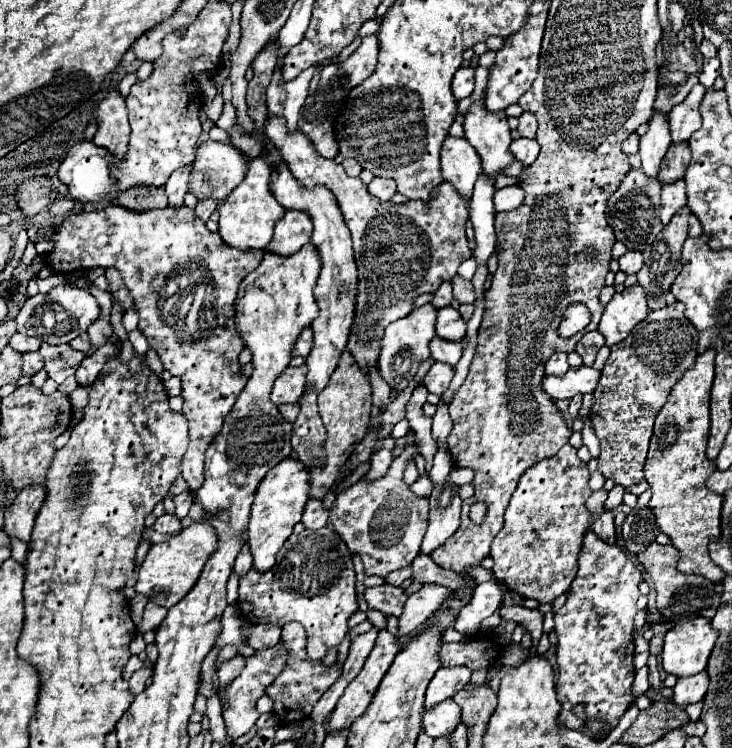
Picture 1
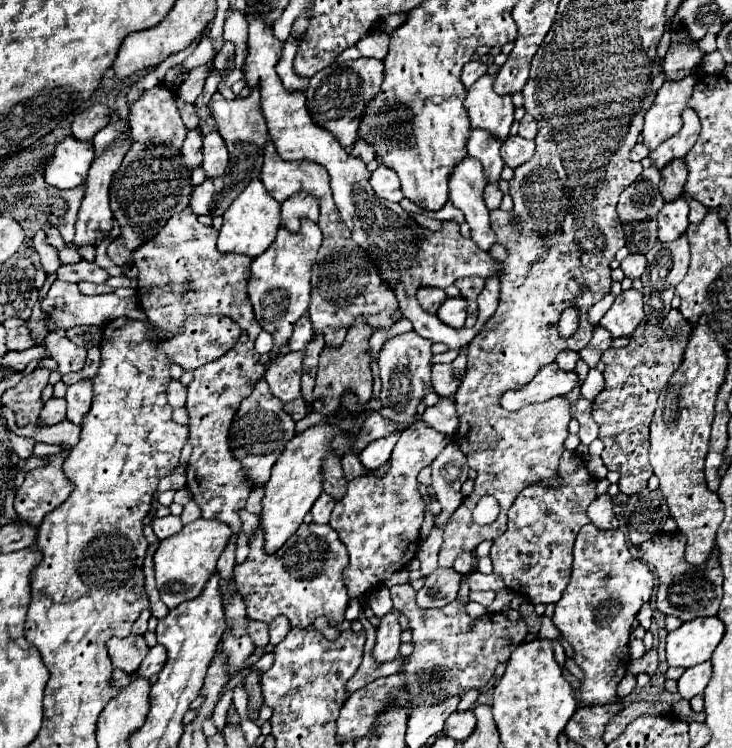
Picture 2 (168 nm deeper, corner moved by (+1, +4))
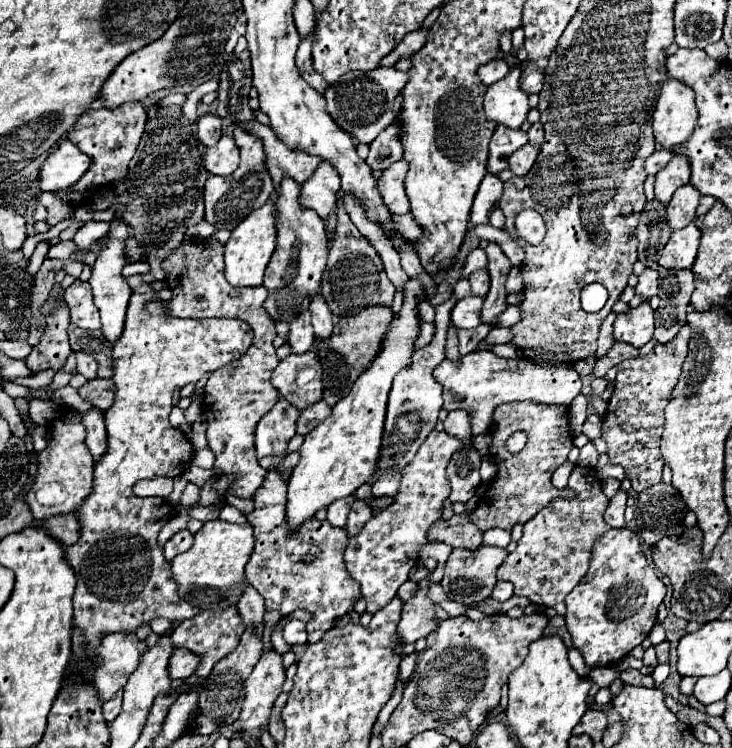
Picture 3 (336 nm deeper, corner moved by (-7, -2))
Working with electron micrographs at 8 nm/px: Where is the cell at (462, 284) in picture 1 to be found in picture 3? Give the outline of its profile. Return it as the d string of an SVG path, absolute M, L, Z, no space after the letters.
M477 270L473 276L469 276L471 282L471 294L485 298L489 292L489 272L487 270Z

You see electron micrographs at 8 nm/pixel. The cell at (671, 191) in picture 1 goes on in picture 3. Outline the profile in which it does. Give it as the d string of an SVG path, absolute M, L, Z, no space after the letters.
M695 220L691 224L687 224L685 228L673 232L669 242L663 248L663 254L659 258L659 266L675 268L675 270L691 268L695 262L695 256L697 256L699 236L701 236L701 232L699 232Z

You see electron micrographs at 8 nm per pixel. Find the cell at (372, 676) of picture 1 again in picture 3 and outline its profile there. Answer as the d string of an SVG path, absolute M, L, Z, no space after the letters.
M429 578L421 580L417 596L413 596L413 600L409 600L403 606L401 620L397 624L397 632L399 632L397 636L405 644L413 644L415 640L433 632L433 628L437 628L437 624L435 624L437 616L433 612L433 602L425 594L427 584L429 584Z

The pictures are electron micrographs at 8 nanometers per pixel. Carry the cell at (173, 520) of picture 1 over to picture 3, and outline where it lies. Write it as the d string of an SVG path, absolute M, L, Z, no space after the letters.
M185 528L185 530L179 530L179 532L173 534L173 536L169 538L169 542L165 544L165 548L163 548L165 558L167 558L167 560L175 558L177 554L189 550L191 544L193 544L193 534L191 534L187 528Z

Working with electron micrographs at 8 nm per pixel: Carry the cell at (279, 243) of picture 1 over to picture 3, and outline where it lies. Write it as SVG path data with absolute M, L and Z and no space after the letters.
M323 162L317 172L301 186L299 204L311 208L325 222L331 210L335 208L335 196L339 192L339 174L329 162Z

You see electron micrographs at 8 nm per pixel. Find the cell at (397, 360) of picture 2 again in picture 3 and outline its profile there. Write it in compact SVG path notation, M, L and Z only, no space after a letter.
M453 295L449 300L435 308L435 335L433 340L417 348L411 356L411 364L403 368L393 380L391 392L389 392L389 404L387 404L387 422L385 422L385 434L383 434L383 446L381 446L381 458L379 458L379 468L403 468L407 462L413 460L415 452L419 446L425 442L427 434L435 428L437 414L443 406L441 398L441 384L433 378L433 370L437 364L441 364L446 358L445 344L448 325L450 323L451 310L456 304L457 299Z

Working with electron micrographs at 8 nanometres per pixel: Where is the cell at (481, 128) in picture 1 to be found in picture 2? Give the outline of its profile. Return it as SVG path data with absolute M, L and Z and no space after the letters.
M489 74L481 76L475 86L469 90L465 108L469 110L471 126L489 130L497 138L507 138L509 128L513 124L513 102L511 96L499 96L493 90L493 78Z

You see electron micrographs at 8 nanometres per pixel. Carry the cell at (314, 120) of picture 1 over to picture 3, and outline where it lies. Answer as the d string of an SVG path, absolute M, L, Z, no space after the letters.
M375 68L369 72L349 72L337 80L337 84L331 84L325 90L327 100L327 112L345 130L355 142L371 144L381 130L385 130L391 122L395 122L397 112L401 110L401 100L397 96L401 94L407 74L399 72L395 68Z

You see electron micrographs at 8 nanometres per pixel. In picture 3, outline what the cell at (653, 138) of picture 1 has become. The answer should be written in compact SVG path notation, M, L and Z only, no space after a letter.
M669 78L657 98L653 112L653 134L665 150L681 146L697 126L697 110L693 90L679 80Z

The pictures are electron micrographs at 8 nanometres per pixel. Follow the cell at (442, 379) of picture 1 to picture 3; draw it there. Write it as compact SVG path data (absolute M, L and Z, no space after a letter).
M491 350L471 352L457 362L443 360L433 376L443 384L443 408L445 410L465 410L473 412L473 436L483 434L493 416L493 408L503 402L537 402L537 404L563 404L569 406L573 398L581 392L581 378L573 364L553 364L553 362L529 362L523 358L505 360L495 356Z

